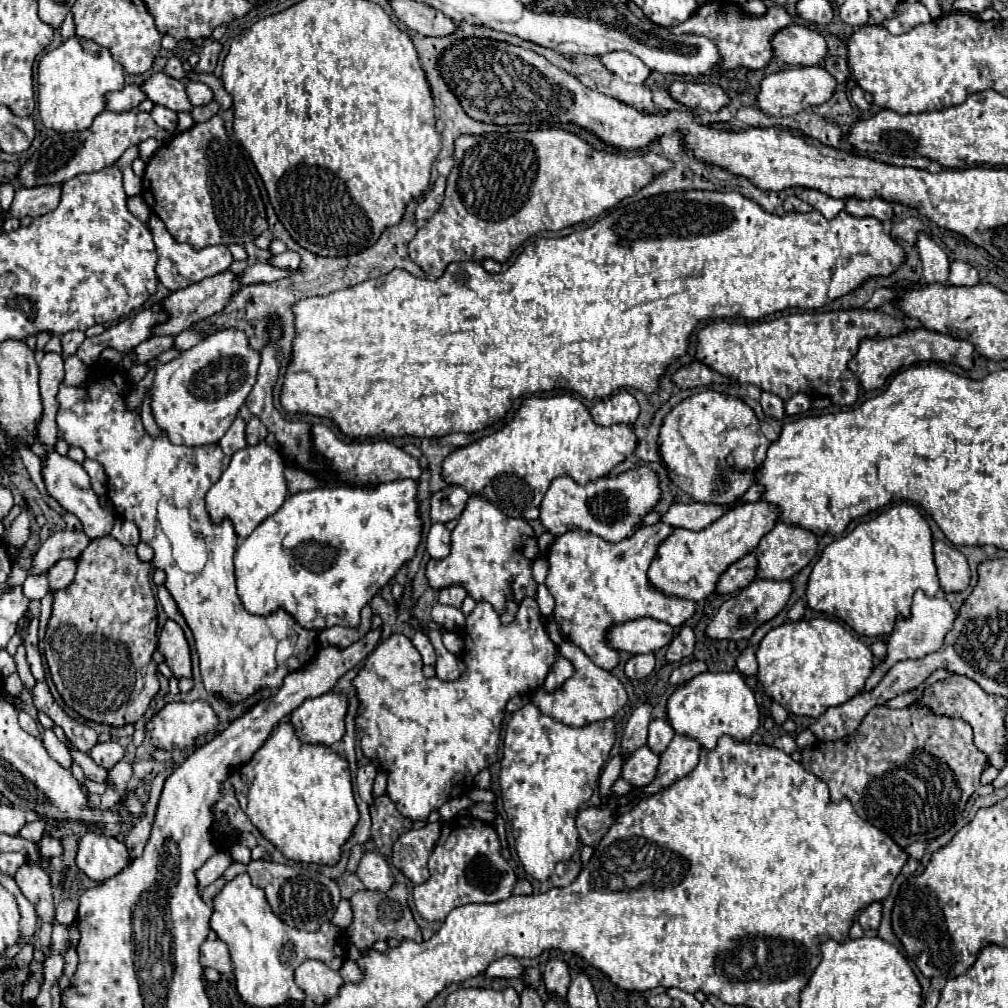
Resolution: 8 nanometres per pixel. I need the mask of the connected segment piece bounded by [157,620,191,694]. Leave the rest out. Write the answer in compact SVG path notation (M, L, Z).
M167 620L157 642L157 650L165 656L165 664L171 668L169 686L173 694L179 694L177 682L179 678L191 678L191 654L187 638L181 630L181 626L173 620Z

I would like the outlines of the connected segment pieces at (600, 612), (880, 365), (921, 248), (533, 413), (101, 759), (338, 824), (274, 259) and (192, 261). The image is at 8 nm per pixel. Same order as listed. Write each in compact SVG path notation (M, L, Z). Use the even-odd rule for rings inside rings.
M657 522L653 526L639 528L633 536L623 538L619 542L607 542L591 532L585 530L569 530L561 536L557 536L555 544L549 548L547 560L549 560L549 574L547 574L547 588L555 598L555 610L553 616L567 640L577 644L599 668L611 670L617 666L619 656L613 648L607 648L603 644L603 632L611 628L611 624L621 624L623 620L637 620L637 618L655 618L671 626L681 626L685 620L695 612L695 602L683 600L683 598L671 598L647 584L647 566L655 558L657 546L671 534L671 526Z
M915 328L905 330L903 334L889 336L889 338L863 338L859 344L859 352L849 362L849 370L859 378L859 384L865 390L877 390L885 384L885 380L897 372L899 368L907 368L917 362L951 362L965 370L973 368L973 344L939 334L927 328Z
M919 234L917 252L919 252L921 262L923 262L923 282L925 284L933 284L933 282L947 284L949 258L943 252L943 248L939 248L929 236Z
M531 396L525 398L515 410L515 416L509 424L501 430L473 440L471 444L453 450L441 464L441 476L447 484L457 484L465 488L469 494L483 496L505 512L523 512L531 506L539 506L543 494L547 492L551 480L559 476L571 476L577 484L593 482L607 472L611 472L617 464L621 464L627 456L633 454L637 444L637 436L631 426L627 424L613 424L613 426L599 426L593 422L589 410L581 404L581 400L573 396L551 396L539 398Z
M101 742L101 744L95 744L93 748L91 748L91 758L93 758L93 762L95 764L99 764L99 766L103 766L103 768L107 768L107 770L111 770L121 758L123 758L123 754L125 754L125 750L117 744L117 742Z
M281 722L267 742L253 754L249 762L251 770L255 770L255 778L251 788L241 792L241 802L245 806L245 814L257 826L257 830L287 858L295 862L315 862L335 866L341 858L343 844L351 838L353 828L359 820L359 810L353 800L351 790L351 772L347 760L337 756L329 746L321 744L303 744L295 736L295 728L289 722Z
M283 252L279 256L271 256L269 264L285 270L295 270L299 266L299 256L295 256L295 252Z
M151 214L147 226L149 226L151 234L153 234L153 242L157 246L157 256L159 256L157 278L171 292L175 292L179 288L185 288L189 284L195 284L195 282L199 282L199 280L203 280L207 276L215 276L219 272L227 270L229 264L233 262L233 256L225 246L211 246L211 248L203 248L203 250L193 250L189 244L175 242L173 236L167 232L165 224L161 222L161 218L155 216L155 214Z

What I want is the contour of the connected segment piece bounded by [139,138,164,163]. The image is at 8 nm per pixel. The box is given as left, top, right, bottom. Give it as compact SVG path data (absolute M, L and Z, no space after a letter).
M149 138L139 144L139 158L145 163L149 161L149 158L158 150L159 145L163 145L164 142L155 138Z

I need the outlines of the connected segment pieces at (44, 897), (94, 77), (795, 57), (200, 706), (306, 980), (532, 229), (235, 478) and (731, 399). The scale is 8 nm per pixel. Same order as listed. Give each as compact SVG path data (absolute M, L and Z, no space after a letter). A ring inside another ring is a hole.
M25 864L15 874L15 882L19 884L25 898L33 902L37 918L43 922L53 922L55 902L53 902L53 888L49 874L37 864Z
M71 36L61 46L45 52L37 68L37 104L43 126L55 132L89 128L93 118L105 110L105 94L123 90L123 76L123 66L111 60L111 52L87 38Z
M791 24L779 30L771 38L771 44L773 44L775 58L779 58L785 64L819 66L825 62L827 56L825 38L819 32L799 24Z
M203 700L189 702L189 704L187 702L169 702L145 722L145 732L151 738L151 744L155 748L177 752L177 750L191 748L199 736L213 734L217 730L217 726L219 726L219 720L207 702L203 702Z
M305 960L295 970L295 982L315 1002L315 1006L323 1006L345 984L339 972L327 968L319 960Z
M535 130L535 132L491 132L481 136L461 136L455 140L455 166L447 178L445 200L439 212L427 220L427 226L419 228L409 244L409 256L423 268L427 276L439 278L449 262L463 260L495 260L505 262L509 256L533 234L545 230L561 230L601 212L613 208L623 198L633 196L647 186L657 174L671 168L671 160L647 152L647 154L609 154L589 146L579 136L561 130Z
M261 442L257 446L247 446L233 454L229 468L207 492L207 512L213 524L231 520L237 536L247 538L265 518L269 518L287 498L287 484L283 476L283 460L277 450Z
M705 390L681 400L663 418L661 430L659 430L659 454L663 464L667 466L669 478L699 502L715 502L715 504L735 502L753 484L751 472L759 468L759 464L763 464L767 446L769 446L769 440L759 430L759 420L755 412L739 396L727 396L715 390ZM729 454L735 458L735 470L731 470L725 464L725 458Z

